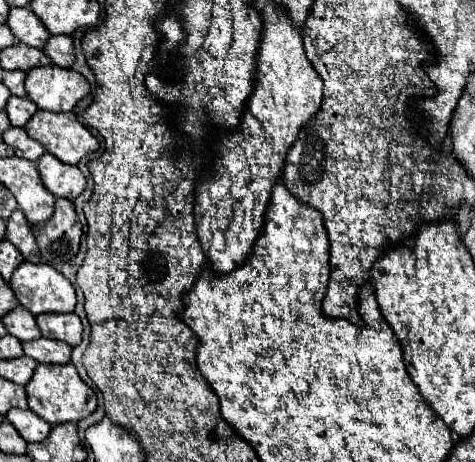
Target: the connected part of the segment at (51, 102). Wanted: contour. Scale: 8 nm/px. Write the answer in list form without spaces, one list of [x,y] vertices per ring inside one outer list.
[[[31,68],[25,78],[25,90],[41,110],[71,112],[75,104],[89,94],[87,80],[71,68]]]

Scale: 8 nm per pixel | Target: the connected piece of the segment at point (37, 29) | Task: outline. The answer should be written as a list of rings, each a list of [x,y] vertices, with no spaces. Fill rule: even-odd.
[[[11,8],[7,26],[13,32],[13,36],[27,46],[43,48],[45,42],[49,40],[47,28],[29,8]]]

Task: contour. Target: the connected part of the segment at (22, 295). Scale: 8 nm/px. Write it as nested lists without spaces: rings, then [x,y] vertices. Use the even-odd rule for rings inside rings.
[[[23,262],[11,276],[11,288],[23,308],[33,316],[41,312],[73,312],[75,288],[49,264]]]

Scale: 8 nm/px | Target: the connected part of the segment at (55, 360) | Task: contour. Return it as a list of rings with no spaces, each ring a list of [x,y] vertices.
[[[37,338],[31,342],[23,342],[23,352],[43,364],[67,364],[71,358],[71,348],[57,340]]]

